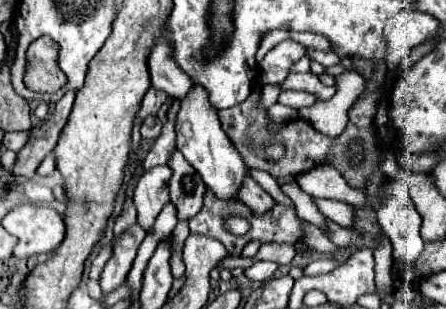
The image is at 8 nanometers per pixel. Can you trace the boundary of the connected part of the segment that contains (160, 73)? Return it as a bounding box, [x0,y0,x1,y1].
[148,26,192,100]

